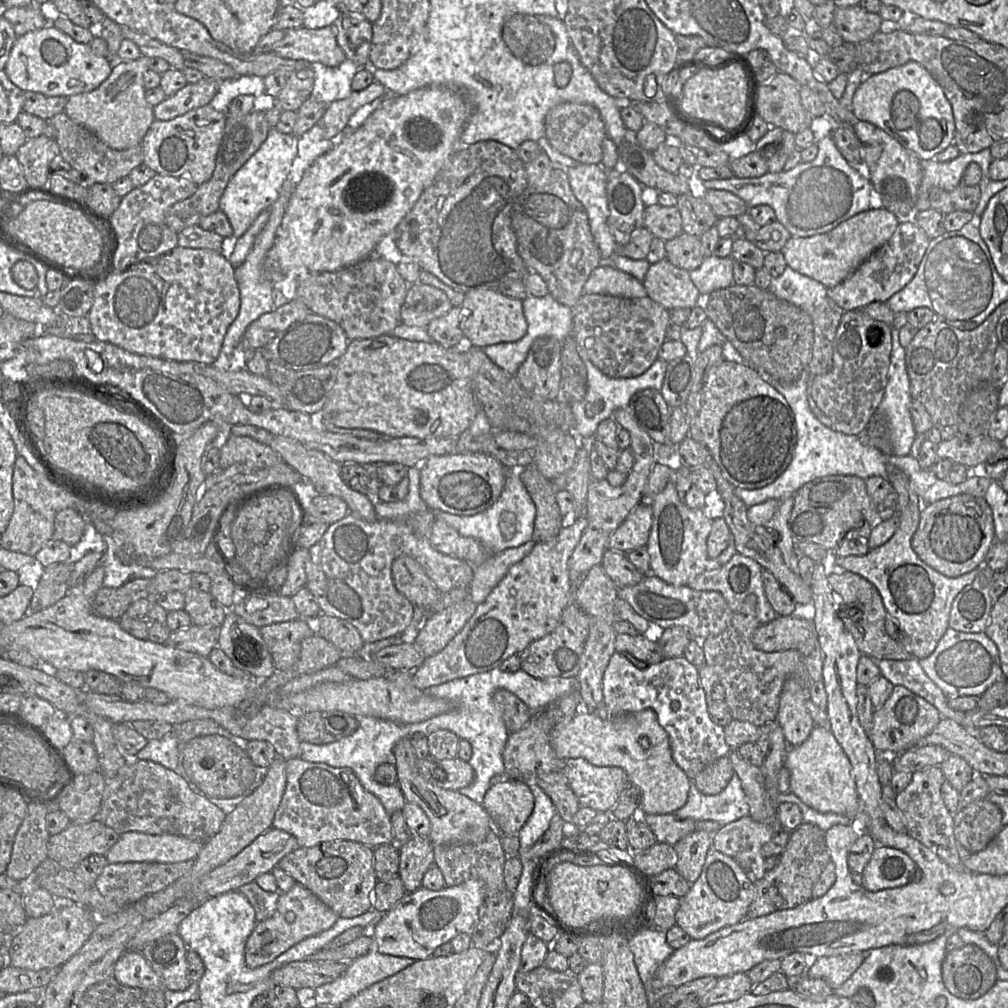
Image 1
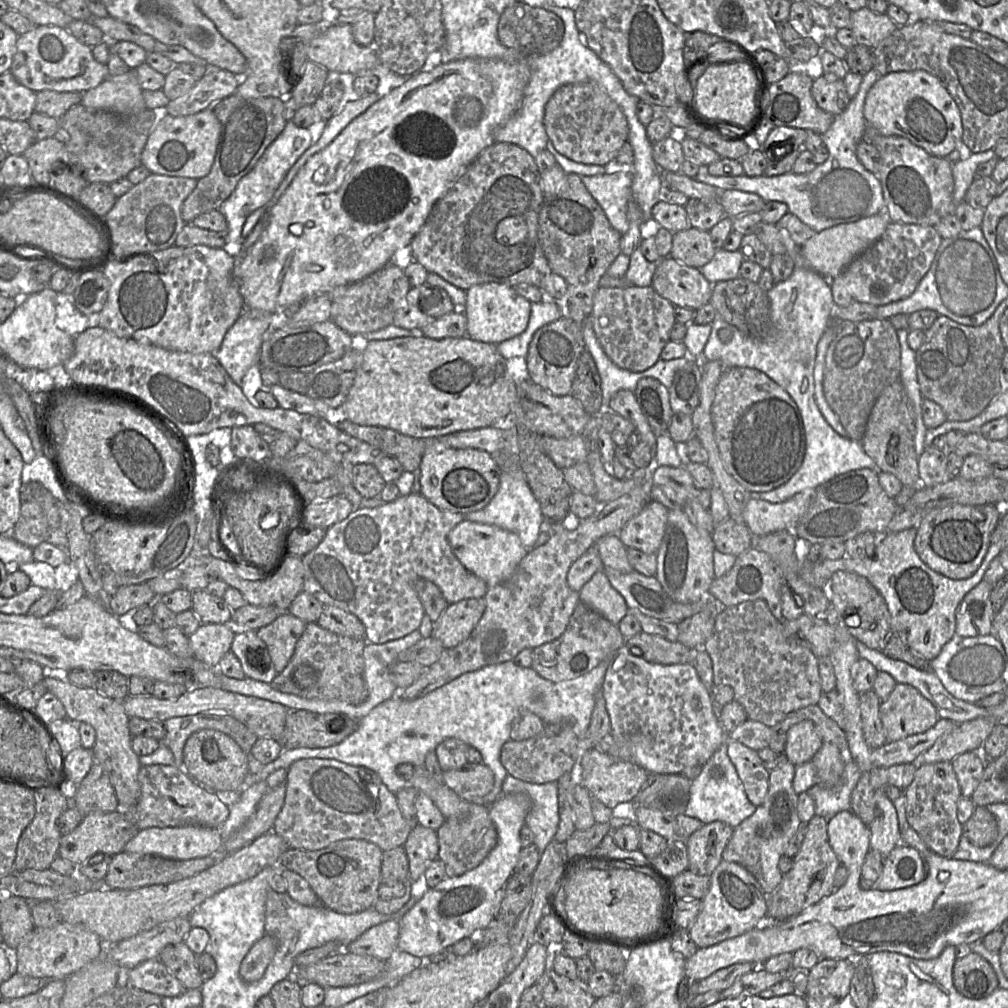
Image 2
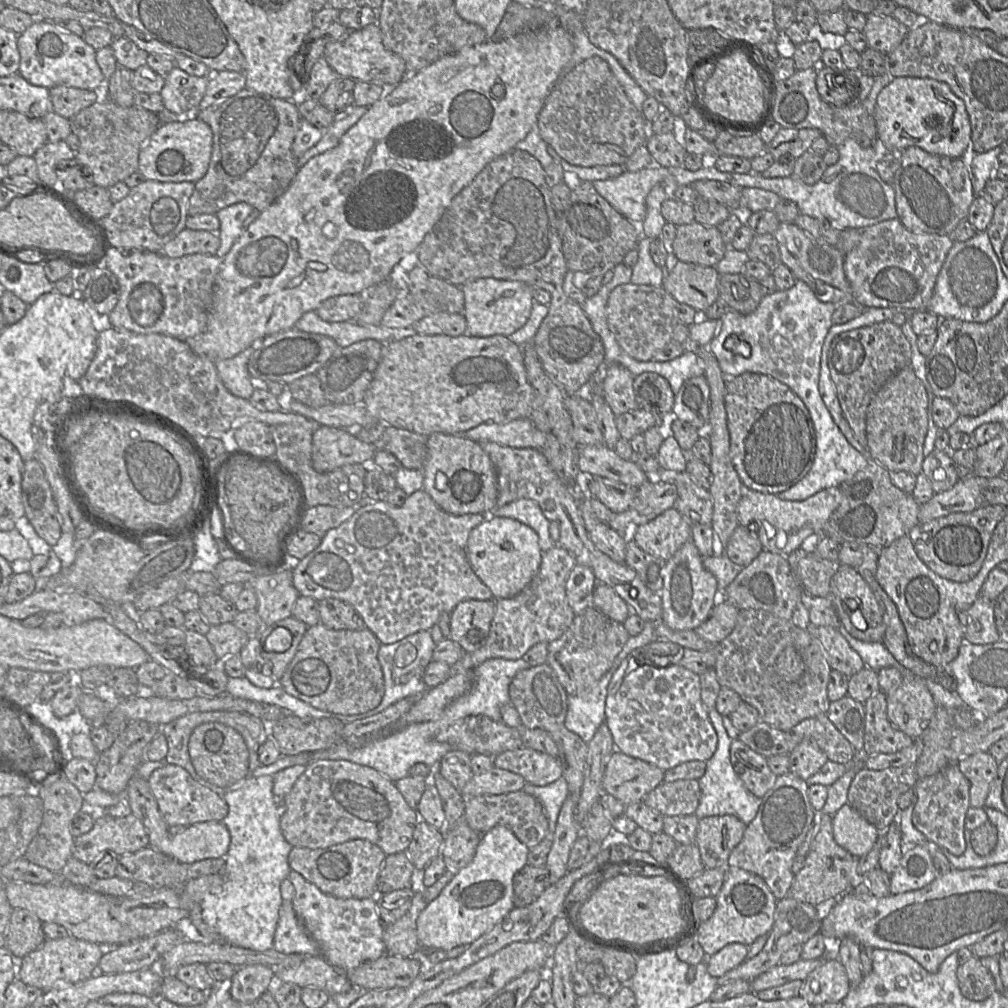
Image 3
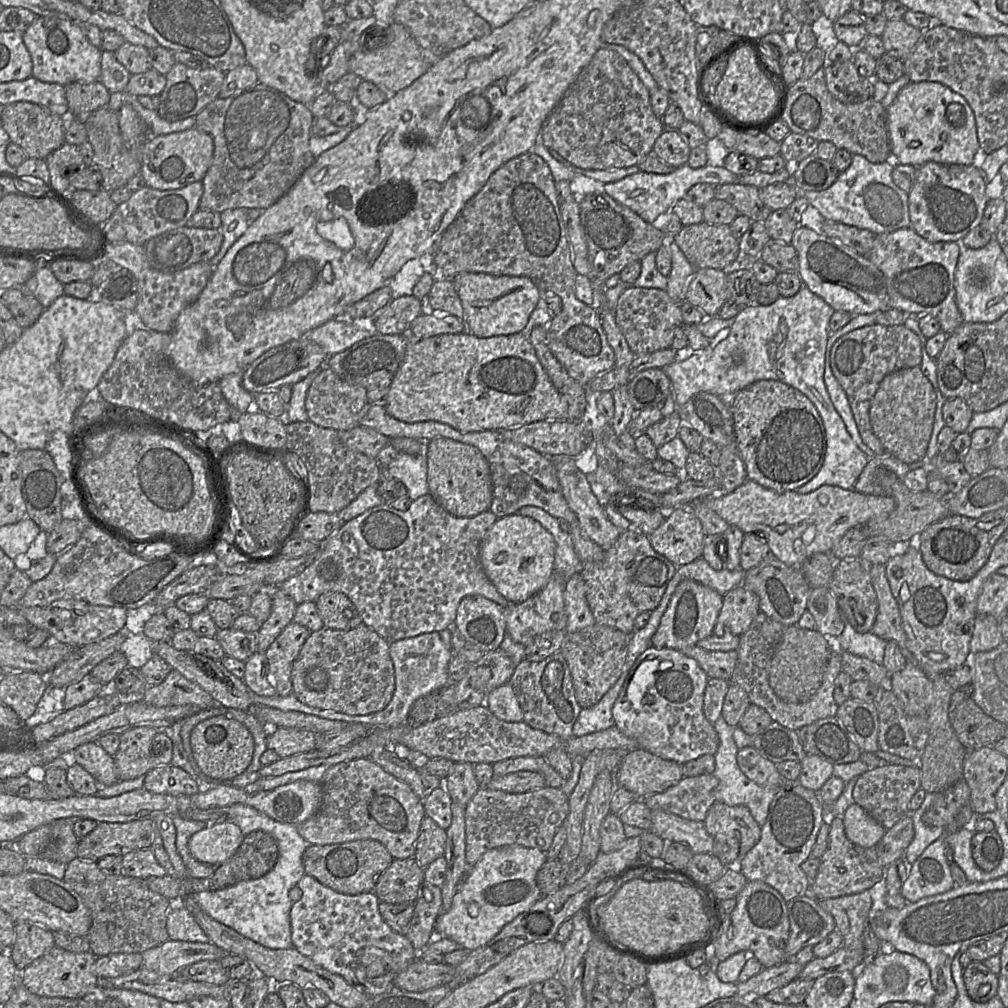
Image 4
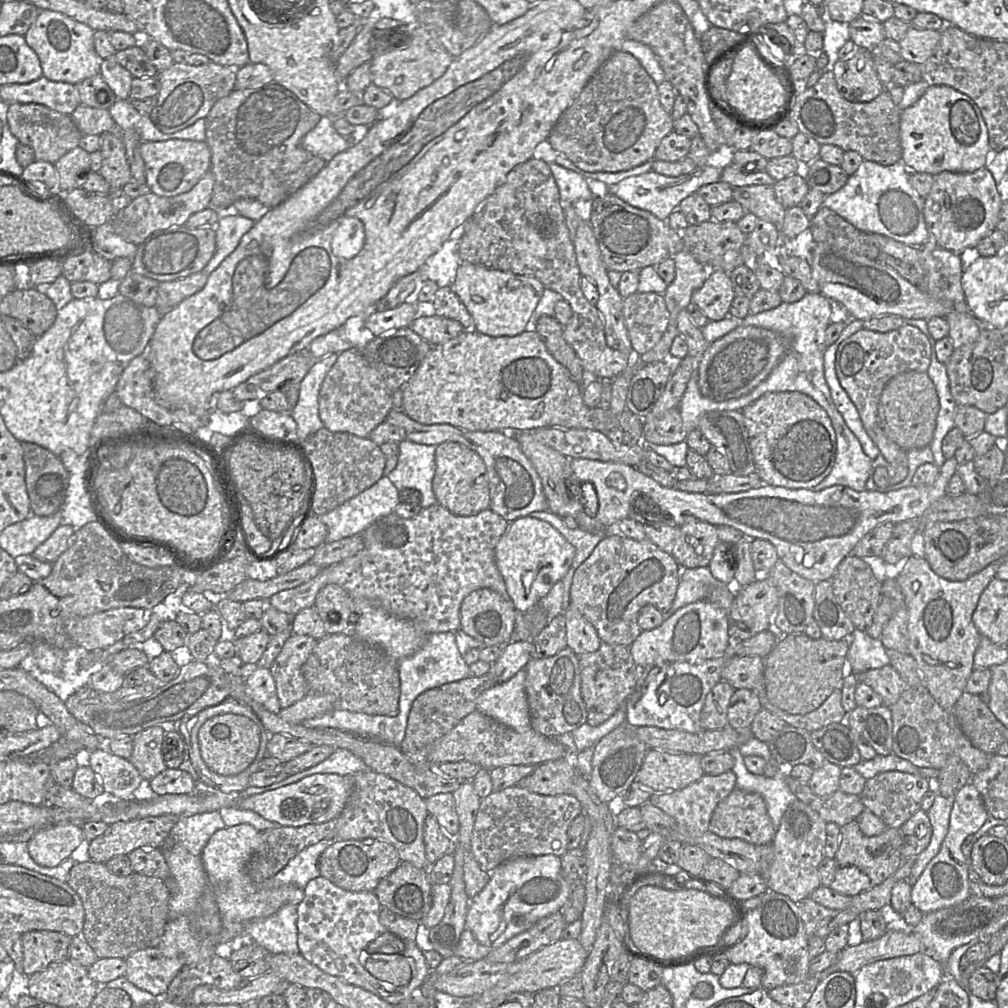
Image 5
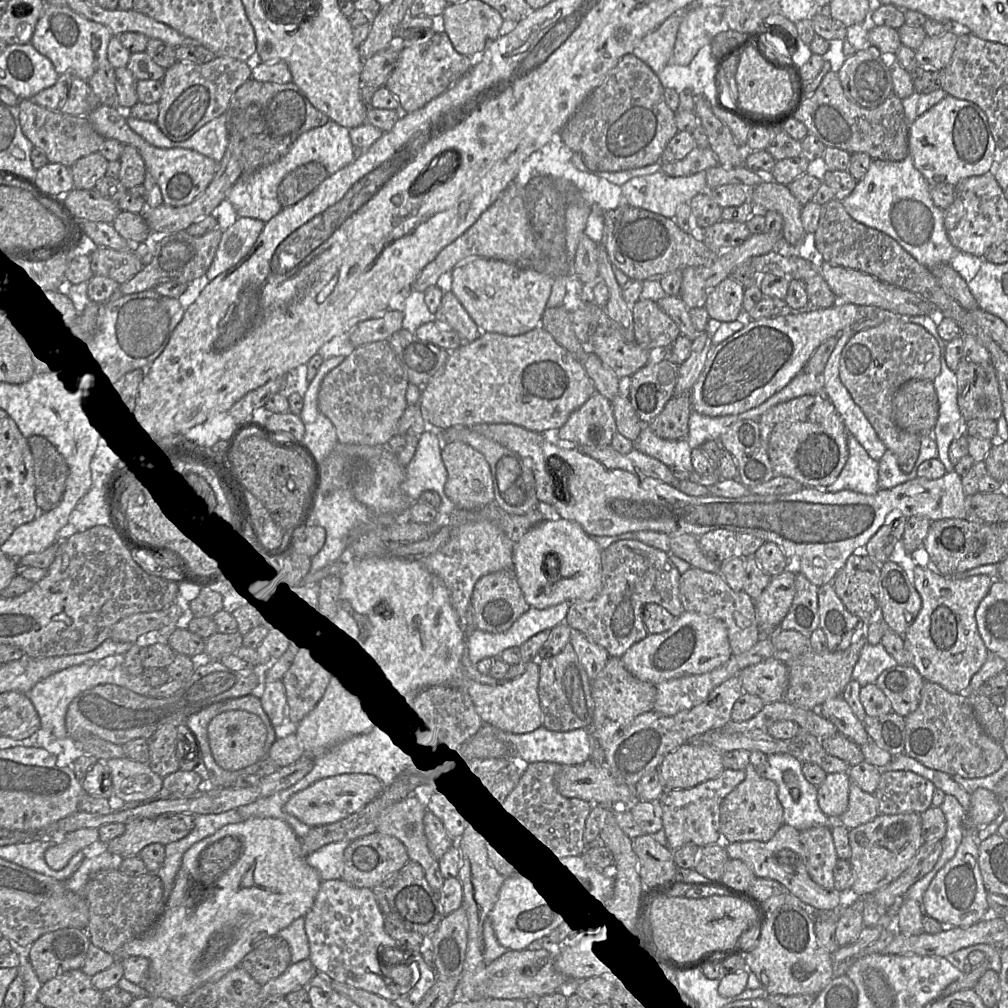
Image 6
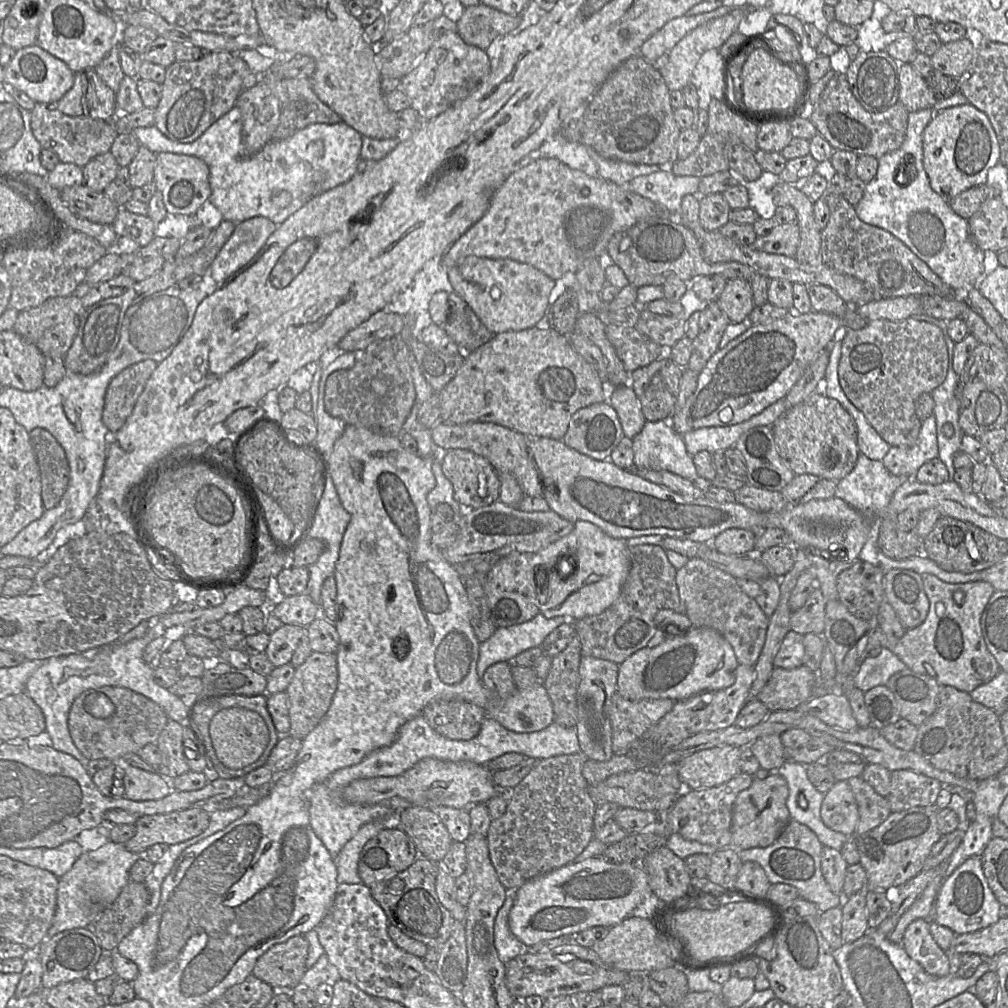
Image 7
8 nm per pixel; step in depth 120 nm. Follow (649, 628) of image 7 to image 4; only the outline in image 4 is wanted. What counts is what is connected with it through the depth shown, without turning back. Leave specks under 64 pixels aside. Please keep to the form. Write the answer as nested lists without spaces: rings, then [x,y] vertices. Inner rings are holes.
[[[633,528],[622,531],[615,543],[604,551],[602,561],[579,566],[596,623],[627,634],[634,632],[634,621],[640,613],[652,612],[658,606],[676,571],[671,561],[653,549],[648,536]]]

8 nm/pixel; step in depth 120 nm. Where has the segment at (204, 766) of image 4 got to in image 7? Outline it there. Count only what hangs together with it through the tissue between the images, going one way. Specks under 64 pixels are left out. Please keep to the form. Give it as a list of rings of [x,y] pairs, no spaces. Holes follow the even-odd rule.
[[[240,707],[219,711],[211,720],[208,734],[219,760],[231,769],[241,769],[257,761],[270,740],[263,718],[255,711]]]

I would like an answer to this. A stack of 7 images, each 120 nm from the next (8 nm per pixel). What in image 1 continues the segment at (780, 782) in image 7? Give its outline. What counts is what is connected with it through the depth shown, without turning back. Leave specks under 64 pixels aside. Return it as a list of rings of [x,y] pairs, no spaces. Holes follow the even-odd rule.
[[[695,830],[686,835],[673,847],[677,853],[675,869],[689,883],[695,882],[701,874],[709,849],[713,846],[713,834]]]

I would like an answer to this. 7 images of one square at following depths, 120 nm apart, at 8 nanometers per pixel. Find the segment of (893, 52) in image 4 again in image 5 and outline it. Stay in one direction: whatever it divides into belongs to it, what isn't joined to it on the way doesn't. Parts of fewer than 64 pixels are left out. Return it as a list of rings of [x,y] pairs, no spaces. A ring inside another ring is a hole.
[[[910,27],[899,41],[903,60],[922,64],[935,52],[941,38],[940,30],[915,29]]]

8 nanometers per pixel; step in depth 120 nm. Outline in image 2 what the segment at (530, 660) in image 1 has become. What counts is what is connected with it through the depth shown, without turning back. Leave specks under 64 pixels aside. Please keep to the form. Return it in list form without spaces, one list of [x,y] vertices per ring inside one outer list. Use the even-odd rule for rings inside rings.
[[[579,602],[564,633],[559,638],[533,649],[531,667],[539,676],[551,682],[572,680],[589,673],[604,659],[611,657],[625,642],[626,638],[618,625]]]

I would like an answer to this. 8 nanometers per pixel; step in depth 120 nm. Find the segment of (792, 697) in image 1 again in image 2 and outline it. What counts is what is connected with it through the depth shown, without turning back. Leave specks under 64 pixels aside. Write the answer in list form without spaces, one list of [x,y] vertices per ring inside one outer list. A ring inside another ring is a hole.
[[[811,720],[793,725],[787,734],[783,754],[795,766],[809,762],[822,746],[822,738]]]

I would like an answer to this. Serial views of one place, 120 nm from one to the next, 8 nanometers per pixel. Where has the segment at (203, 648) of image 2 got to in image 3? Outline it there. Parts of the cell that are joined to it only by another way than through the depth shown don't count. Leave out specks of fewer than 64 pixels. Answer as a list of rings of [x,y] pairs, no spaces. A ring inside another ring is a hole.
[[[232,623],[210,626],[205,635],[216,656],[221,661],[232,655],[239,655],[249,636]]]

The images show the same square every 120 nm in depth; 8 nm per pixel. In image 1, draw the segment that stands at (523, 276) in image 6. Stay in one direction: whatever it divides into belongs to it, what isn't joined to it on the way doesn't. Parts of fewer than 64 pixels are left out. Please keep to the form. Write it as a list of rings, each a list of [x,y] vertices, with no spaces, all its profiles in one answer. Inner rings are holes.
[[[479,289],[465,294],[462,307],[462,330],[465,343],[474,347],[516,342],[527,333],[522,300],[507,297],[496,289]]]

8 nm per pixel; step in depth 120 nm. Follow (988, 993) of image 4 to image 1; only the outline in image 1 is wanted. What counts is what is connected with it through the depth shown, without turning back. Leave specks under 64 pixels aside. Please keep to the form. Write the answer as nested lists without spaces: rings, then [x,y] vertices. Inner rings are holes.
[[[965,944],[946,953],[942,979],[951,994],[965,1000],[983,996],[998,980],[994,962],[974,944]]]

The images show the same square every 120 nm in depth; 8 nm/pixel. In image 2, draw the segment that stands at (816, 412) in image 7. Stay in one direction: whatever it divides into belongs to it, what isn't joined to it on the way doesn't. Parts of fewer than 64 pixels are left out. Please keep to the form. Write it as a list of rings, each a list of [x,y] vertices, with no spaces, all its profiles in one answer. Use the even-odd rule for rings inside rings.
[[[724,368],[715,389],[711,417],[726,471],[751,493],[768,492],[785,484],[805,460],[806,434],[796,403],[759,370]]]

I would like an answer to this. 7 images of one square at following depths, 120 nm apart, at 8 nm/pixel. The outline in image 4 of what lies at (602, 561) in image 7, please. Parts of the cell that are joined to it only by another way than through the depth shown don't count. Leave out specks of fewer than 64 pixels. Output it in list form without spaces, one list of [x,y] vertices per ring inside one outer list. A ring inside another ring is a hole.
[[[512,514],[496,520],[487,533],[480,561],[489,580],[510,603],[521,603],[539,592],[554,572],[556,542],[537,520]]]

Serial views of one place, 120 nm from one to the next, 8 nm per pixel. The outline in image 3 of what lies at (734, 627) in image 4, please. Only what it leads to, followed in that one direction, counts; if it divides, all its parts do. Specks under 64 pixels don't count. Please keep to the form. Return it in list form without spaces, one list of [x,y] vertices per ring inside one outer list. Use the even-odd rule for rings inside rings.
[[[725,600],[714,606],[707,619],[694,630],[704,640],[718,644],[733,631],[739,611]]]

